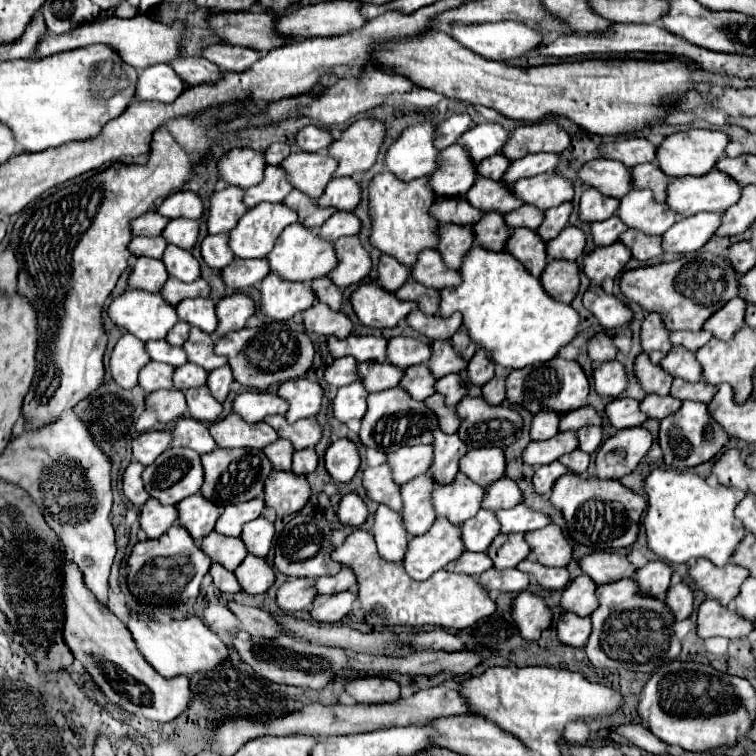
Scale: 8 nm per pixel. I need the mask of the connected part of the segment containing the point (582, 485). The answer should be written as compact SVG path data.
M565 473L557 479L551 493L551 503L563 511L563 517L567 521L567 529L573 541L599 547L599 549L619 549L633 545L639 535L641 517L647 509L645 499L625 487L621 481L613 479L585 479L575 473Z

